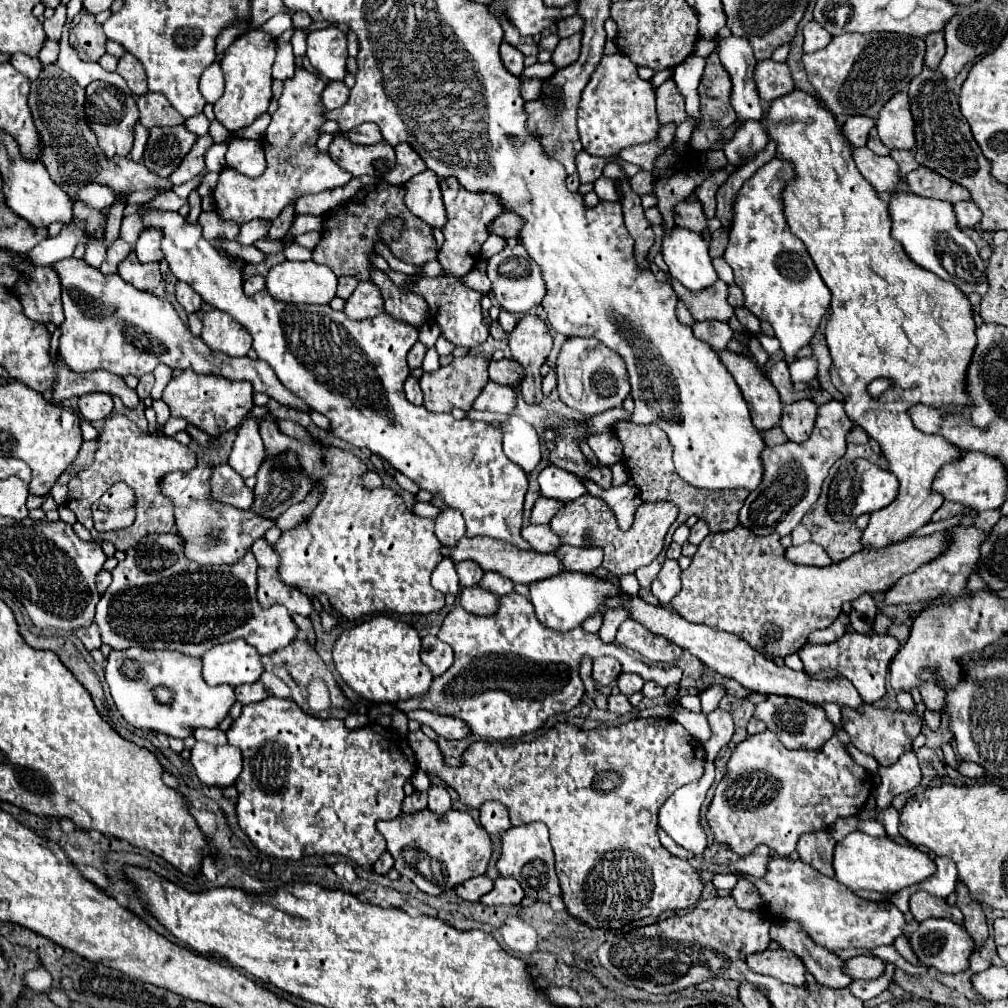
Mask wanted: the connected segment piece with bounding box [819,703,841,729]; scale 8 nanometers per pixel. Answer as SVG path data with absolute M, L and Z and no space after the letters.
M827 703L827 704L821 704L821 706L826 714L829 720L834 724L836 729L841 728L841 711L840 707L837 706L837 704L833 703Z

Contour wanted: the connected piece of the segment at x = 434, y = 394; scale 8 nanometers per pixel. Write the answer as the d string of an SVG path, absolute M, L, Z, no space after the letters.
M467 354L463 358L455 358L449 366L443 366L431 374L421 376L421 390L425 394L423 406L429 412L451 412L453 408L461 408L463 412L471 410L473 400L479 396L481 388L487 384L487 358L481 354Z

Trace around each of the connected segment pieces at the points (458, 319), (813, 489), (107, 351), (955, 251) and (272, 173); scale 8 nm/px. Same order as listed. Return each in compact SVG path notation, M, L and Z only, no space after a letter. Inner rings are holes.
M451 176L441 180L441 192L443 192L443 202L445 202L447 222L443 226L445 242L443 242L443 248L439 250L437 258L443 268L443 274L435 276L435 278L425 278L425 276L413 278L405 286L405 290L423 296L423 300L429 306L431 316L435 316L437 326L441 328L443 338L451 340L455 346L463 346L463 348L471 350L485 342L485 338L489 336L489 330L483 324L483 310L481 310L483 294L471 290L463 282L463 276L473 270L475 258L477 258L475 252L481 250L483 242L489 238L491 222L495 222L495 218L499 218L507 210L503 210L503 206L499 206L497 194L487 194L487 192L475 194L471 190L463 190L463 186L459 186L459 182L455 182L455 178L451 178Z
M831 400L819 406L817 422L813 434L805 442L785 442L773 448L763 450L765 476L763 482L751 492L739 512L739 522L745 528L751 528L757 536L767 536L777 532L787 536L801 522L805 512L817 502L823 480L827 478L829 468L845 454L845 438L853 422L847 418L841 400Z
M65 258L63 262L55 262L53 268L61 278L61 296L65 308L59 354L73 372L91 372L103 368L119 376L131 374L141 378L143 374L153 372L157 364L167 364L179 370L193 368L203 376L215 374L227 380L247 380L253 384L255 392L265 392L285 406L307 410L307 406L279 382L267 362L251 360L247 356L229 358L219 352L211 352L201 338L185 334L187 326L165 298L137 290L117 274L105 276L85 260Z
M893 194L889 200L889 212L893 218L891 236L901 242L907 256L921 268L937 274L943 280L953 282L963 294L977 292L979 296L987 294L987 266L985 260L979 256L975 242L955 224L953 220L953 206L943 200L923 198L915 194ZM941 260L953 260L955 272L953 276L943 268Z
M297 66L295 76L283 82L279 108L273 114L273 120L263 138L267 160L265 172L259 178L247 178L233 168L225 168L219 174L213 200L215 212L221 220L235 222L237 226L243 226L251 220L275 220L297 198L333 190L337 186L345 186L351 180L347 178L347 172L329 156L329 152L321 152L317 148L321 126L327 122L327 118L323 118L325 106L321 102L323 88L323 78L307 72L303 66Z

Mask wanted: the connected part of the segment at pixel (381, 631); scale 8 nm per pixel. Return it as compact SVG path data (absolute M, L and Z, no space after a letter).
M375 616L351 630L343 630L333 646L335 668L345 684L363 700L375 704L395 704L399 700L417 698L431 690L433 676L419 660L421 638L417 630L405 622Z

